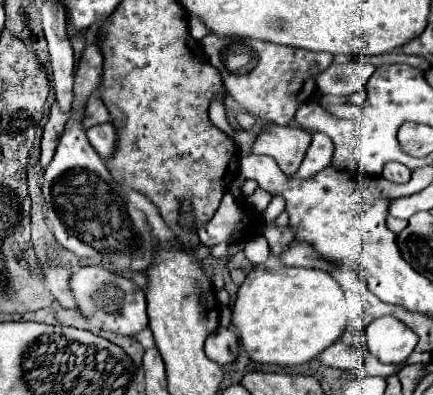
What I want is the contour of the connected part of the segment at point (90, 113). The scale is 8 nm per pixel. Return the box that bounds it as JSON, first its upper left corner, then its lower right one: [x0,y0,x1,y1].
[83,94,113,130]

